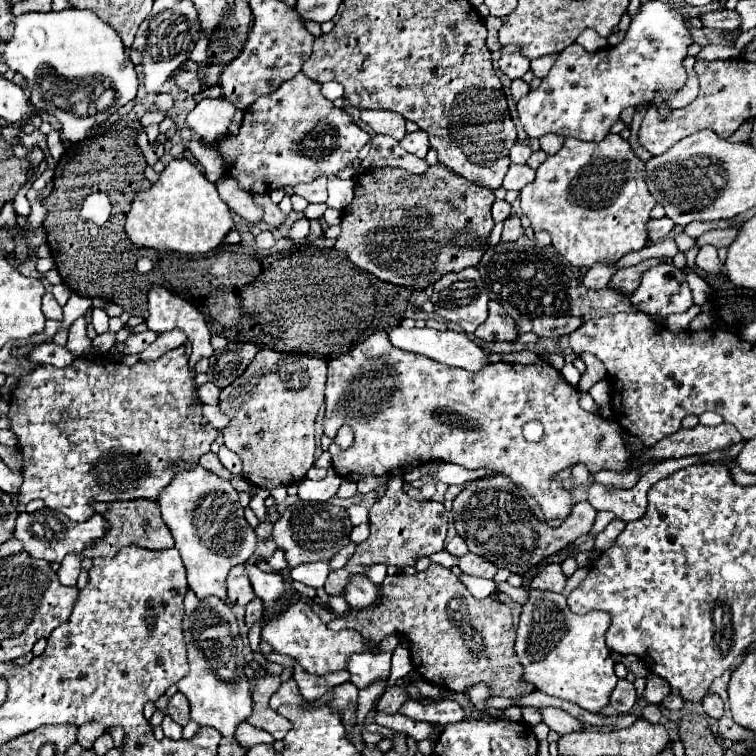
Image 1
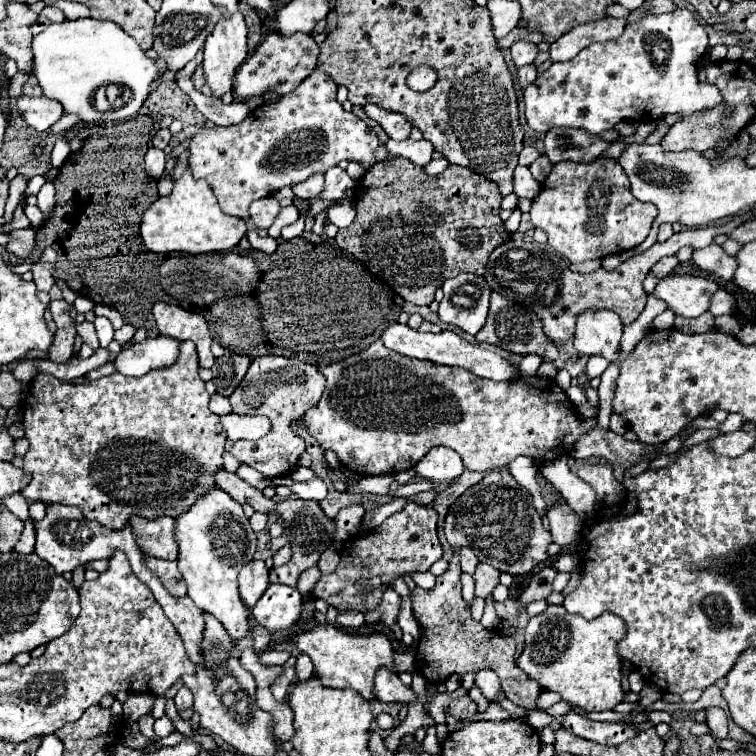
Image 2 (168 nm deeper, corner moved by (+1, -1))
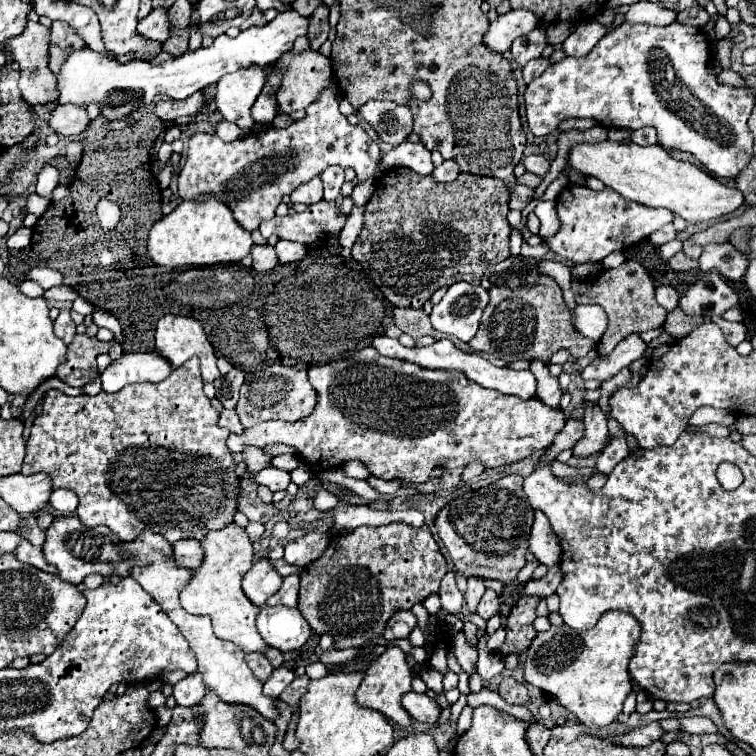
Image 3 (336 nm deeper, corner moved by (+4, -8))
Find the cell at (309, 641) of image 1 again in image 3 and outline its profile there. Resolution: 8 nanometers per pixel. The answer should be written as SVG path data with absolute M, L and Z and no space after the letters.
M389 648L385 654L381 654L371 668L365 672L365 678L357 690L357 702L365 708L373 708L379 710L381 714L385 714L391 722L399 724L399 726L409 726L411 724L411 716L407 714L407 710L401 706L401 696L411 692L411 682L413 682L413 672L405 660L405 652L401 648Z

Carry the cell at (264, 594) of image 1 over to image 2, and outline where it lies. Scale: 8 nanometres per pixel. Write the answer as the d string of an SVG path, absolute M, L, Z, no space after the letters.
M270 583L256 607L252 609L254 619L268 631L292 627L302 611L302 595L296 587Z

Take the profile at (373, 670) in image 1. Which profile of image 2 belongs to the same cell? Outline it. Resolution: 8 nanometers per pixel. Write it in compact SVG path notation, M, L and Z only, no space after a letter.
M378 669L376 671L376 677L374 677L374 695L378 701L382 703L390 703L390 701L396 701L396 703L410 703L416 699L416 695L412 693L410 687L406 687L398 675L390 669Z

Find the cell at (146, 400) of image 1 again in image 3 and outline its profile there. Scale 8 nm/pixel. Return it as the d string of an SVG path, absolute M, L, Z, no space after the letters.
M189 358L159 384L131 384L115 394L67 396L49 390L31 426L23 474L47 472L53 476L53 488L77 492L79 520L89 528L107 526L121 542L131 542L145 530L165 536L171 544L187 538L201 540L205 532L233 522L243 492L241 478L235 474L237 462L225 444L229 430L217 422L219 412L203 394L197 358Z

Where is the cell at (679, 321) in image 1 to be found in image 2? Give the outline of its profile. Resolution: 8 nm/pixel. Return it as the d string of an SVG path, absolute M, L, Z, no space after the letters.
M718 289L714 295L712 295L712 301L710 301L710 309L708 309L712 315L726 315L726 313L732 313L734 311L734 299Z

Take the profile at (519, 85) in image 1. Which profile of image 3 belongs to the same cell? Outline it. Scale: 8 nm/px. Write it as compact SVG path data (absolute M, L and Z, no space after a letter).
M535 58L535 60L529 60L529 62L523 66L523 80L525 80L525 84L529 84L535 76L543 74L549 64L551 64L549 58Z

